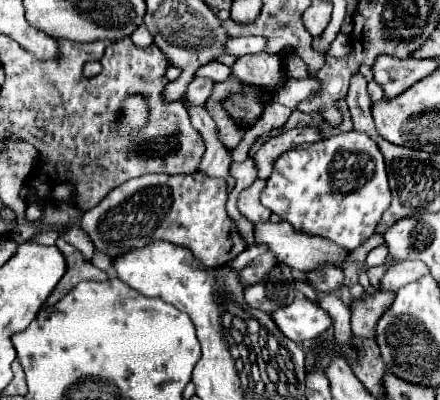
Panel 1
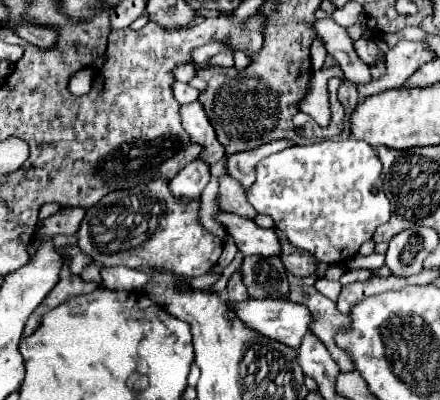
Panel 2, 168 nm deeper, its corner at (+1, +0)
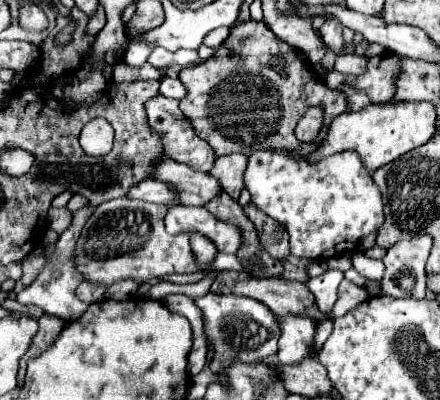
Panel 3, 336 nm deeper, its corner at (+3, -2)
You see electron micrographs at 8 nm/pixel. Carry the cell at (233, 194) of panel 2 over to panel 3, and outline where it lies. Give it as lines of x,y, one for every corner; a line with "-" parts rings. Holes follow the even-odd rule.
163,158
157,164
153,178
175,184
179,200
185,206
205,206
205,202
211,202
213,198
217,198
217,194
223,194
221,182
217,182
217,178
207,172
201,174
171,158

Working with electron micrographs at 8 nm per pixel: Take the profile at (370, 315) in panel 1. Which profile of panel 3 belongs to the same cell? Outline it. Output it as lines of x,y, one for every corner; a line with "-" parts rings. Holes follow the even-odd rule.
343,280
339,284
339,298
333,306
333,316
341,316
345,312
349,312
351,308
355,308
357,304
365,302
369,298
369,290
365,286
357,286
349,280

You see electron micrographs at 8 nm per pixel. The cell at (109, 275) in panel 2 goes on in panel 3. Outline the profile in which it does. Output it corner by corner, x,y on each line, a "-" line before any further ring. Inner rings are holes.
205,294
195,298
197,306
203,310
205,316
205,334
207,340
215,348
215,358
211,362
211,370
217,372
221,366
229,364
231,360
239,358
243,362
263,360
279,350
279,318
261,302
245,296
219,296
219,294
-
207,304
207,308
203,308

